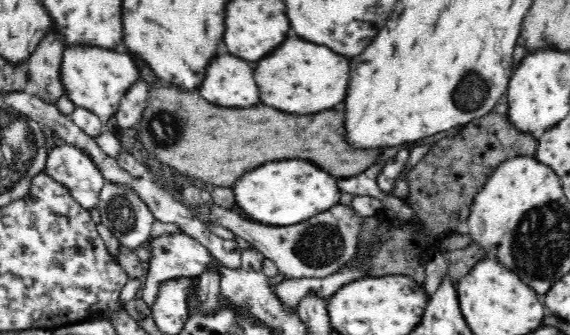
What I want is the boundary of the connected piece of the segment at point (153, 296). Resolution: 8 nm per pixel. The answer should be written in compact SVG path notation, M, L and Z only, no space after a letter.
M180 233L161 236L151 239L147 246L150 249L151 256L146 264L147 275L141 295L142 300L149 307L151 307L158 298L158 287L163 281L178 277L196 279L204 271L206 247L188 235Z

